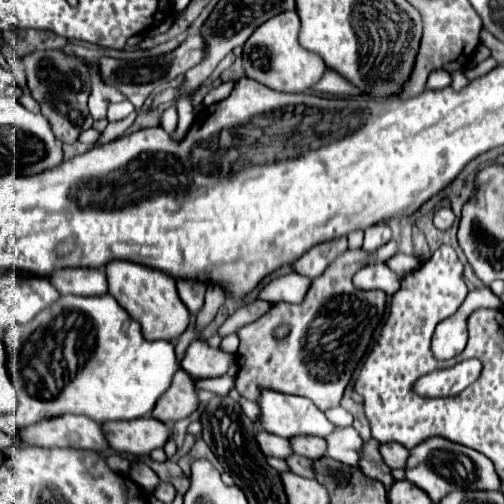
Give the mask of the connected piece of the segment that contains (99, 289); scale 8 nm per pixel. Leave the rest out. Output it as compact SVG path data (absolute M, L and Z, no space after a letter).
M62 268L50 276L50 282L60 294L100 296L108 292L102 268Z

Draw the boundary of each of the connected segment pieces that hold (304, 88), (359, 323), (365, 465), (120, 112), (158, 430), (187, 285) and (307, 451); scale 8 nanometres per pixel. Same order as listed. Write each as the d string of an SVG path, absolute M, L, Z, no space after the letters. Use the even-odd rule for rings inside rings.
M282 12L268 22L264 22L260 28L254 30L250 40L244 44L242 52L242 68L244 74L260 84L266 84L268 88L276 92L308 92L328 70L324 60L312 52L306 52L298 44L298 32L300 32L300 18L296 12Z
M390 240L386 246L378 248L374 254L368 254L364 250L346 250L334 264L326 268L326 272L312 280L312 286L302 300L302 304L288 304L288 302L276 302L270 312L266 312L256 322L244 326L238 330L240 336L240 348L238 348L238 376L236 376L236 390L240 396L258 402L258 396L262 388L278 390L282 394L296 394L310 398L322 412L328 408L334 408L340 404L344 390L358 366L358 362L364 358L374 332L380 328L386 316L386 294L380 290L360 290L352 284L352 276L366 264L372 262L388 262L398 252L398 246L394 240ZM286 324L290 328L288 336L276 338L274 330L278 326Z
M370 440L364 444L364 454L362 454L362 460L360 460L360 470L374 478L374 480L380 480L386 490L394 484L394 476L392 476L392 470L386 468L386 462L382 460L382 454L380 454L380 442L378 440Z
M118 102L118 104L110 104L108 108L108 120L122 120L126 118L130 112L134 112L134 106L130 102Z
M152 416L124 422L102 424L106 440L120 454L146 456L154 448L164 448L170 438L170 426L154 420Z
M178 280L178 294L180 294L182 302L186 304L186 308L192 314L202 308L202 304L204 304L204 292L206 292L206 284L202 284L202 282Z
M296 436L290 440L296 454L306 456L310 460L317 460L327 455L327 445L323 438L316 436Z

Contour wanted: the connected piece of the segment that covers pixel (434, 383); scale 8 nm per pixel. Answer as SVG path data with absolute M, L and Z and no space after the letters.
M466 360L454 368L436 370L420 377L413 390L420 396L430 398L452 397L474 384L482 372L480 360Z

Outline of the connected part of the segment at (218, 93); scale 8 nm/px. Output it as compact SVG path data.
M224 82L224 84L220 84L218 88L210 90L210 92L206 94L206 98L204 98L204 106L210 106L210 104L214 104L214 102L224 100L224 98L230 94L232 86L234 86L234 82Z

